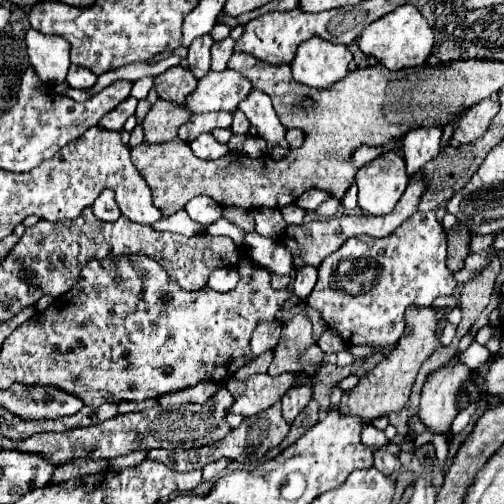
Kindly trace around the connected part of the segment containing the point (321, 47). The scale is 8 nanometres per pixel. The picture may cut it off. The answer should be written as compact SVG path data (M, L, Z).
M310 39L300 45L290 67L298 83L314 89L328 89L350 73L350 61L352 53L348 47L324 43L324 39Z

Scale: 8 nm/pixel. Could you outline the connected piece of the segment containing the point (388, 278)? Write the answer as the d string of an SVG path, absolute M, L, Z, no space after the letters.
M416 211L412 217L408 217L408 219L406 219L392 235L388 235L388 237L384 237L384 239L372 239L372 237L366 237L366 235L362 235L362 237L352 237L352 239L348 239L348 241L344 243L344 247L340 247L340 251L334 251L332 255L328 255L328 259L324 259L322 267L318 269L318 283L316 283L314 291L310 293L310 297L308 297L306 301L308 301L310 307L314 307L314 309L322 315L322 319L328 323L328 327L330 327L332 331L338 331L338 333L342 335L342 339L344 339L348 345L374 345L374 347L384 345L384 347L388 347L388 345L394 345L394 343L400 339L400 335L404 333L404 329L406 329L406 309L408 309L410 305L416 305L416 307L430 307L436 297L440 297L440 295L452 295L452 293L454 293L456 281L454 281L452 273L450 273L448 267L446 267L446 255L448 255L448 253L446 253L446 231L444 231L444 227L436 221L434 211L428 211L428 213Z

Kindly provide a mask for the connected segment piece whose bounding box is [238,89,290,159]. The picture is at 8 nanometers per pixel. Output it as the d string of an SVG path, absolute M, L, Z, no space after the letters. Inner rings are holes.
M254 89L248 99L244 99L244 103L240 103L238 107L246 117L248 121L256 127L258 135L262 139L266 139L268 143L268 155L274 157L274 159L284 159L290 151L290 145L286 141L286 127L280 123L274 107L272 107L272 99Z

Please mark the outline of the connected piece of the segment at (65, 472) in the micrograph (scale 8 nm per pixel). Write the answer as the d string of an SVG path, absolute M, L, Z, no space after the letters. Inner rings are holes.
M90 457L73 459L56 468L49 485L61 484L85 474L106 473L108 469L109 462L106 459L93 460Z

